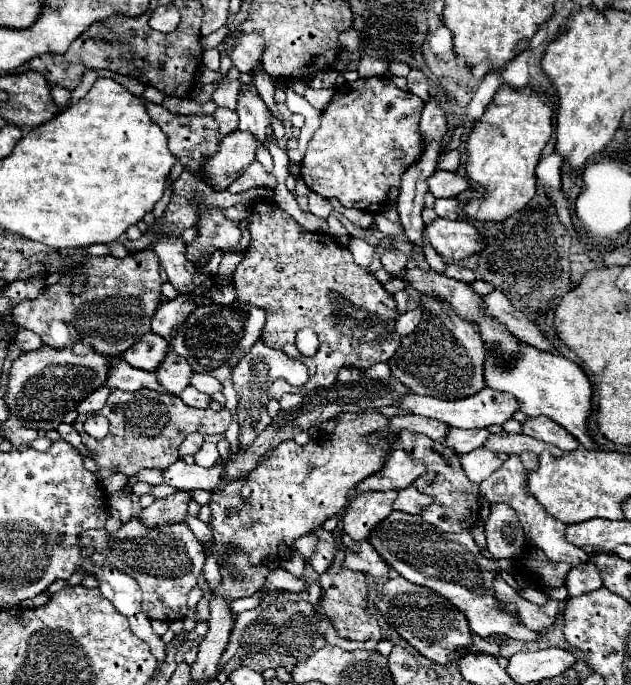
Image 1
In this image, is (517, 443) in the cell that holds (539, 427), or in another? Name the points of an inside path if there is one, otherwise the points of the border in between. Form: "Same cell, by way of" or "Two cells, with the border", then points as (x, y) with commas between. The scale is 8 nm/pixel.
Two cells, with the border (522, 433), (526, 434), (527, 436), (532, 436), (537, 440), (542, 440), (543, 442), (559, 447), (564, 453)

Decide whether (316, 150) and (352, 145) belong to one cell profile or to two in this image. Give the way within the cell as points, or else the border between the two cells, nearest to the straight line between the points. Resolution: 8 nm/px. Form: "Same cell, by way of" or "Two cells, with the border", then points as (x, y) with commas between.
Same cell, by way of (333, 154)

